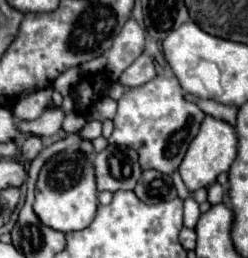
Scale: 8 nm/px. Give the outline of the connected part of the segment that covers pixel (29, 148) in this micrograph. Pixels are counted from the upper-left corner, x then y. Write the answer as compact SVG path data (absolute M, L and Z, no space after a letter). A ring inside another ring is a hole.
M30 135L30 137L24 141L24 145L22 145L22 157L24 157L26 161L32 161L32 159L42 151L42 149L44 149L44 147L42 147L40 137Z

